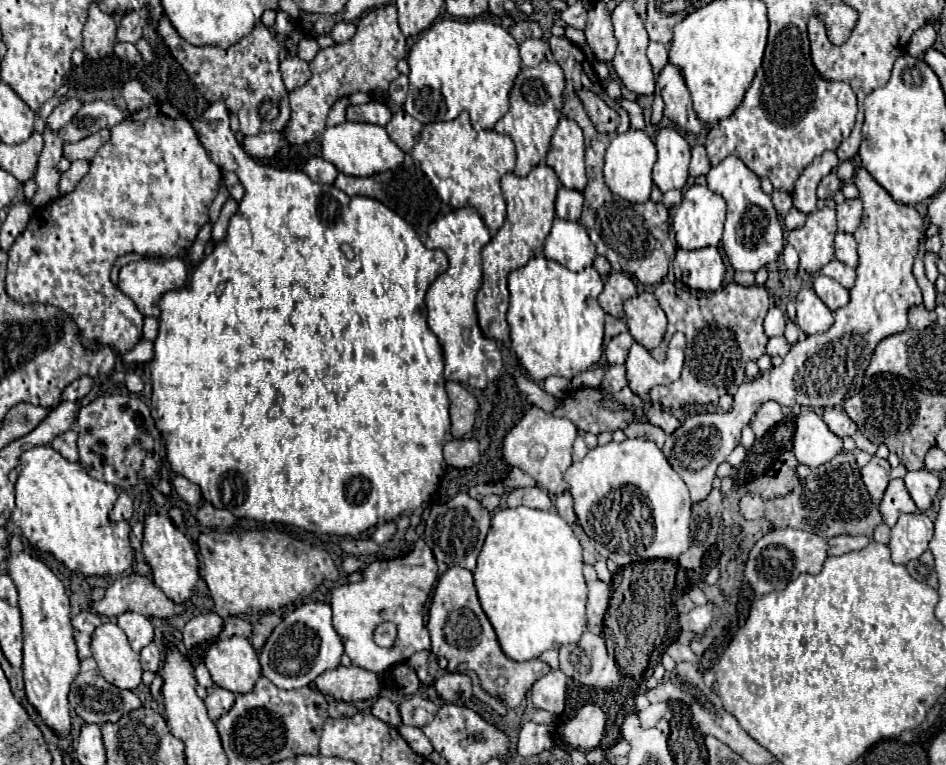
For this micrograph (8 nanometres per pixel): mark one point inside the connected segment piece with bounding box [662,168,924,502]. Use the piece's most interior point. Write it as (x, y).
(888, 237)

